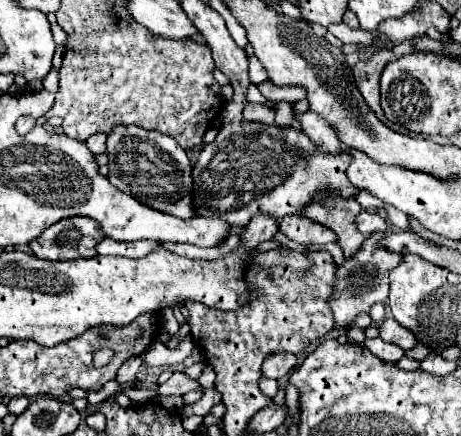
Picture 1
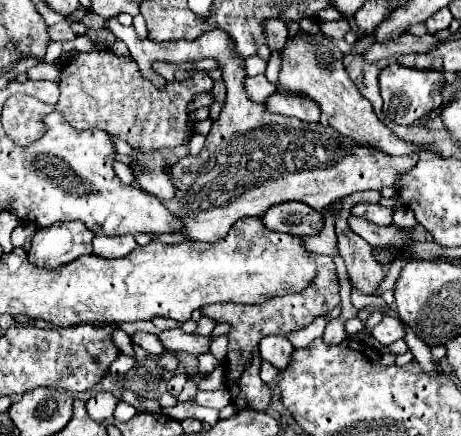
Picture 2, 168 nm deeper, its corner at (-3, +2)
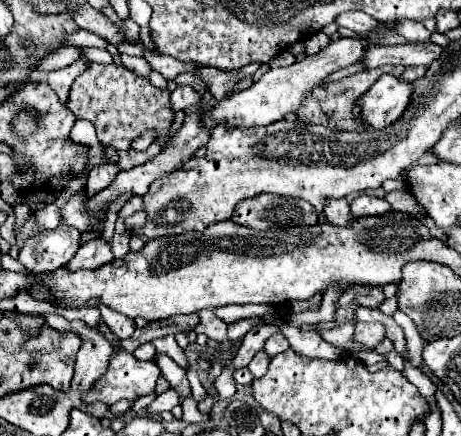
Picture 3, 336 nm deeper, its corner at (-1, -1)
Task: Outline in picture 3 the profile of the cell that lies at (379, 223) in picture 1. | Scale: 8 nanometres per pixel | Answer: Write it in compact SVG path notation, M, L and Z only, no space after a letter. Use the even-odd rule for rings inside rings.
M367 193L351 199L351 215L383 215L391 209L391 205L381 197L371 197Z

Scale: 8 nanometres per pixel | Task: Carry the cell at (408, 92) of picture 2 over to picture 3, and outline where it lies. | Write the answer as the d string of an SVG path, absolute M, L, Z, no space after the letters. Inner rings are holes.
M381 75L375 85L359 97L359 119L373 129L383 129L403 115L409 97L411 83L397 79L395 75Z

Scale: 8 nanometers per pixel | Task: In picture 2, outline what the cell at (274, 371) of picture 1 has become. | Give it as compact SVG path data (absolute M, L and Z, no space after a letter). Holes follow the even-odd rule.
M265 336L265 340L261 340L259 344L261 350L261 358L267 360L269 364L273 364L277 370L283 370L289 366L291 362L291 354L293 354L293 344L281 336Z

